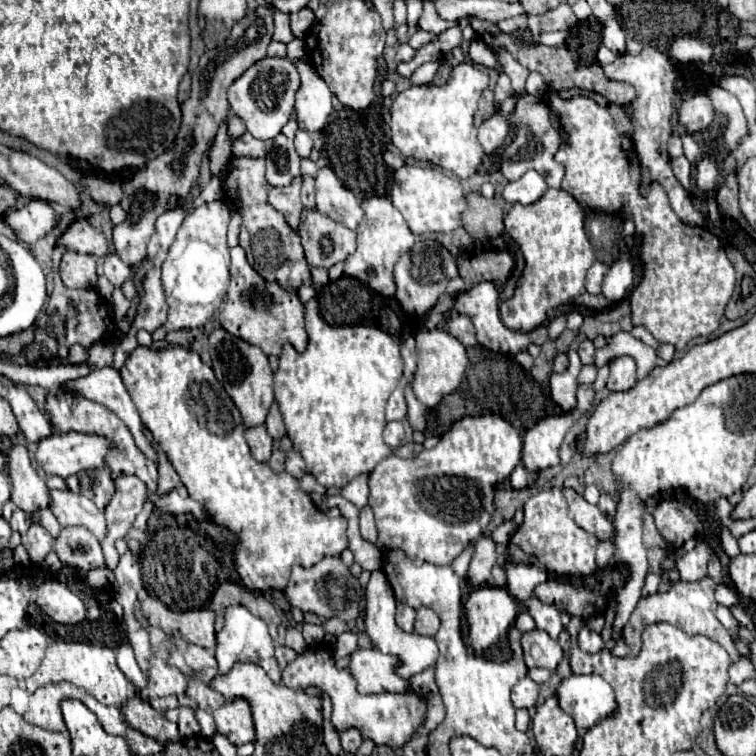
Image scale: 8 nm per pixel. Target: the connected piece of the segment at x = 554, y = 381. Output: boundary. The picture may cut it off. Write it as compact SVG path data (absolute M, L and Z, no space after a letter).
M576 350L568 352L570 364L566 372L562 374L552 374L550 376L550 388L552 388L552 398L558 406L562 406L566 412L576 408L576 390L578 390L578 372L582 368L582 362L578 358Z

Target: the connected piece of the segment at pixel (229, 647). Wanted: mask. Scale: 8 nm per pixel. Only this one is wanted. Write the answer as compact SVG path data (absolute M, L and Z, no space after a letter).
M228 606L224 618L226 618L224 628L216 634L216 640L218 640L218 646L216 646L218 670L222 674L226 674L236 662L254 662L254 664L262 666L274 682L280 682L280 666L274 658L274 644L272 644L272 638L268 634L266 622L262 618L254 616L244 606Z

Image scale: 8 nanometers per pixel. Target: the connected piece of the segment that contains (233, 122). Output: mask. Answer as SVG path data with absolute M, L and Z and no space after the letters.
M232 114L230 120L228 120L228 134L230 134L230 138L236 140L236 138L240 138L244 132L246 132L246 126L244 126L242 118L236 116L236 114Z

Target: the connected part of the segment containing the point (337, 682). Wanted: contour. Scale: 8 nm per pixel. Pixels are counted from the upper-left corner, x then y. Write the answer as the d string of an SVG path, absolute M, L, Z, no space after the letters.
M308 646L298 658L282 668L282 682L290 688L320 688L326 692L332 700L332 724L336 726L338 732L348 730L348 728L358 728L362 732L362 738L370 738L374 744L386 744L390 748L400 748L412 734L414 730L422 724L424 714L426 714L426 704L424 698L408 692L408 694L358 694L356 692L356 682L354 676L350 674L348 668L338 670L334 652L330 646Z

